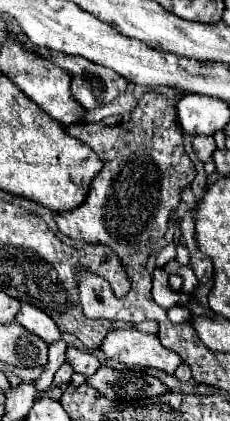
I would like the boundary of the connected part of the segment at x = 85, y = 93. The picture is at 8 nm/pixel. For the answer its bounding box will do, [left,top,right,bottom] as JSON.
[36,48,128,110]

